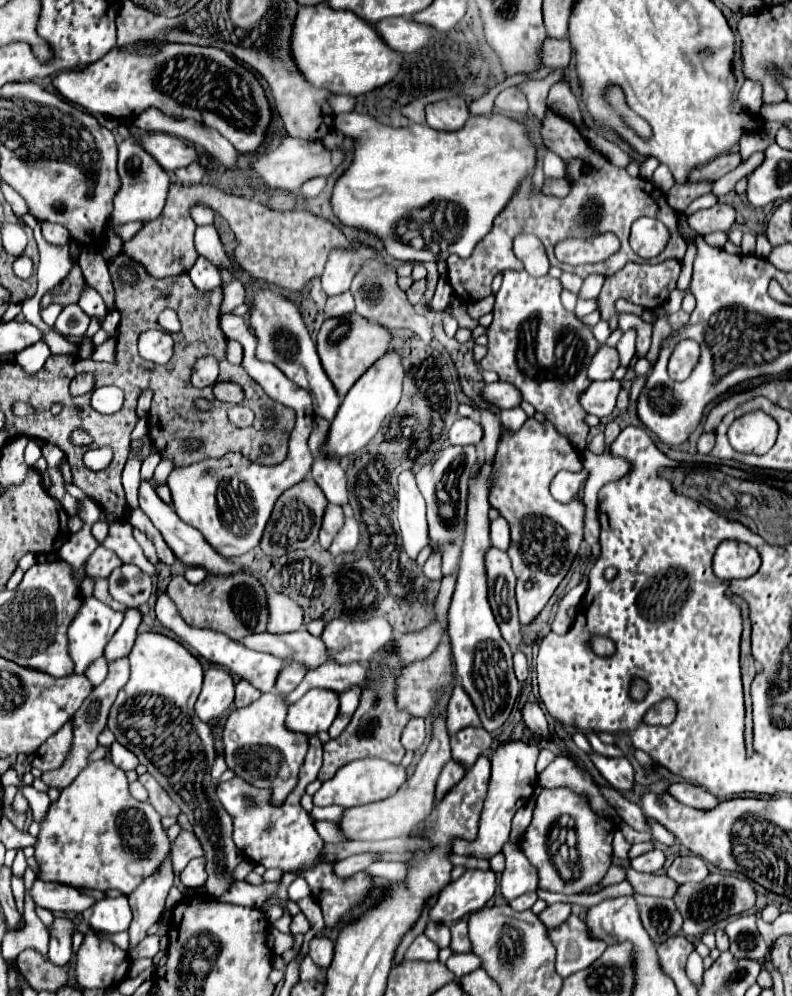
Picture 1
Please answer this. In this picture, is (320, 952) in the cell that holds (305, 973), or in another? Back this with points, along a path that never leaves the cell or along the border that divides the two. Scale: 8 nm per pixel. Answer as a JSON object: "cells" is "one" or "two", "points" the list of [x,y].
{"cells":"two","points":[[309,954],[310,957],[313,959],[313,962],[319,968],[325,971]]}

